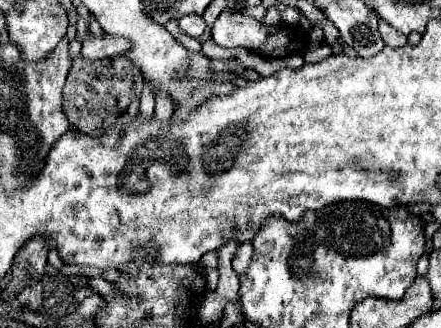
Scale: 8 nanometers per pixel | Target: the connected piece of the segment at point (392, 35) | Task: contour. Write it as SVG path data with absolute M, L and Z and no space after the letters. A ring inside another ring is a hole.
M379 19L379 31L381 31L381 37L383 37L385 45L389 45L389 47L403 47L403 45L407 45L407 37L403 33L399 33L397 29L393 29L383 19Z

